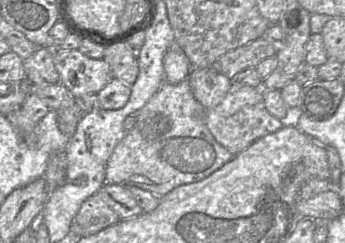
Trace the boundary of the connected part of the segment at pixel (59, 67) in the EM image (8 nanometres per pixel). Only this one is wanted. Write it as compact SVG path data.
M78 49L54 51L54 66L60 83L80 100L89 94L98 94L112 79L110 66L104 59L93 59Z

